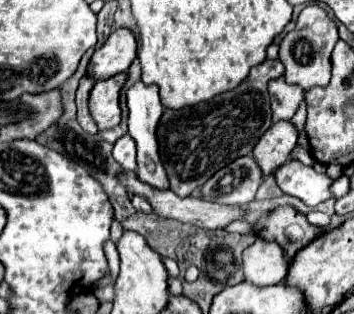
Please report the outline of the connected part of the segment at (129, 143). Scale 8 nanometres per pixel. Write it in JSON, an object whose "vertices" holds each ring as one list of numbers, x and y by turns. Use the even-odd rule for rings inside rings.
{"vertices":[[124,135,114,143,114,159,124,167,124,171,134,171,134,139,130,139,130,135]]}

